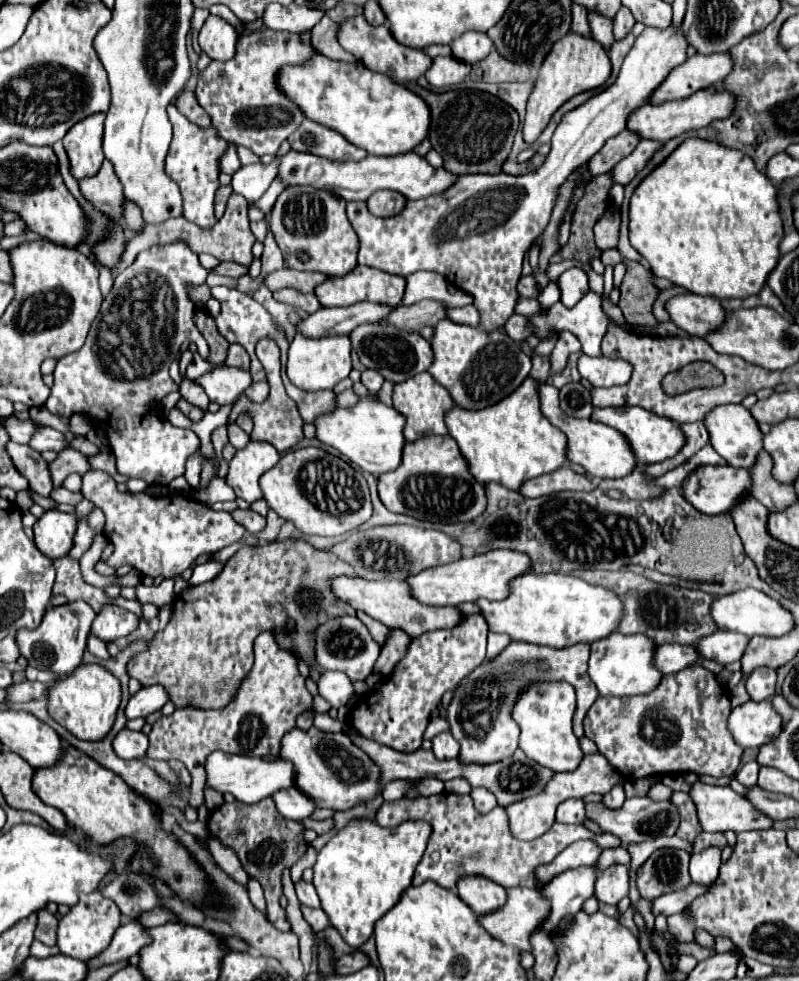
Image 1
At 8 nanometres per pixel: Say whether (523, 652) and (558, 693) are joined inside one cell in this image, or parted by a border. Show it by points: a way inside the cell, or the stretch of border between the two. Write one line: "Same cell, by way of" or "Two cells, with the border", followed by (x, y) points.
Two cells, with the border (516, 705), (520, 694), (527, 691), (532, 684), (537, 682), (545, 683), (561, 680), (571, 684), (577, 696), (577, 706), (572, 720), (573, 730)

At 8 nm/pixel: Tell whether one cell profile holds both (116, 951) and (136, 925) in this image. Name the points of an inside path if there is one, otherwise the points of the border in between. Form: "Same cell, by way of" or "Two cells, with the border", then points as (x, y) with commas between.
Same cell, by way of (114, 948)

